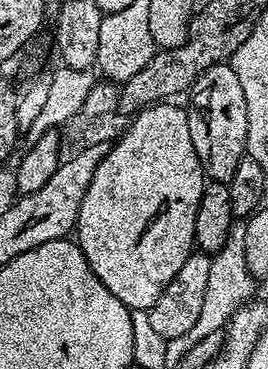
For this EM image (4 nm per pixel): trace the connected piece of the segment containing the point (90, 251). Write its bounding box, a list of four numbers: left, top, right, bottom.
[75,103,207,311]

